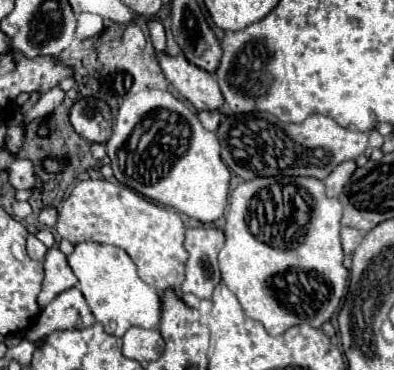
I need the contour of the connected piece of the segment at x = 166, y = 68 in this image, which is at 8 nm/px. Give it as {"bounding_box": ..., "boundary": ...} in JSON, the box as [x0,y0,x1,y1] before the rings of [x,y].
{"bounding_box":[149,21,223,111],"boundary":[[[149,21],[149,39],[155,47],[155,57],[161,65],[163,75],[169,83],[183,95],[197,111],[203,109],[221,109],[223,95],[215,77],[203,69],[195,69],[185,57],[171,57],[165,53],[165,29],[159,21]]]}

